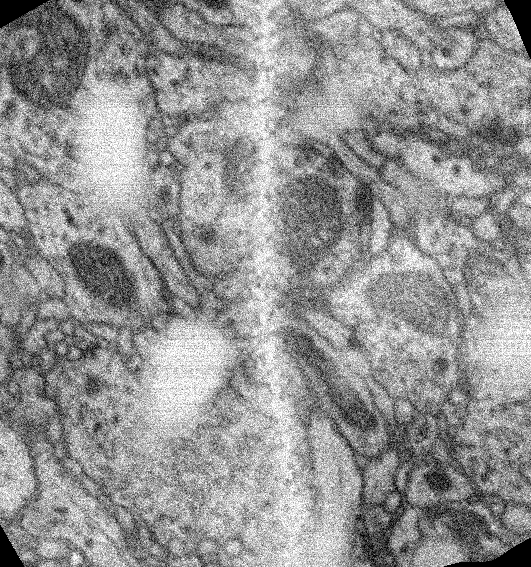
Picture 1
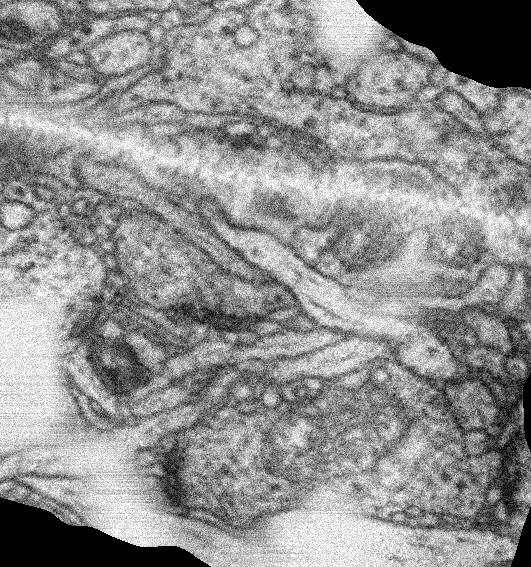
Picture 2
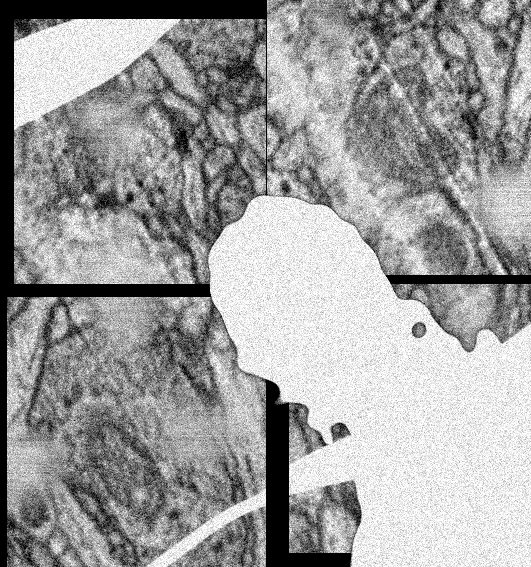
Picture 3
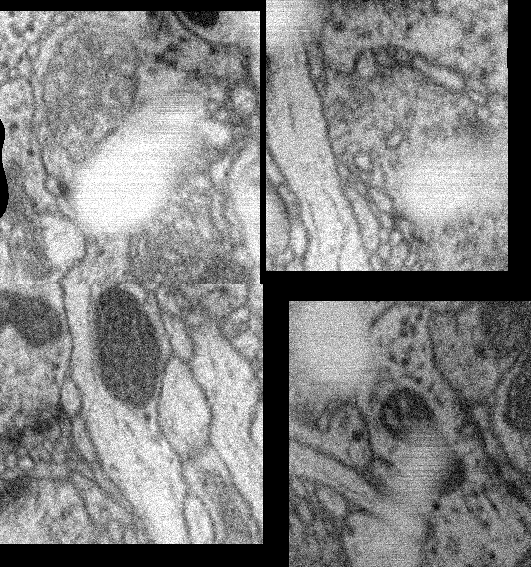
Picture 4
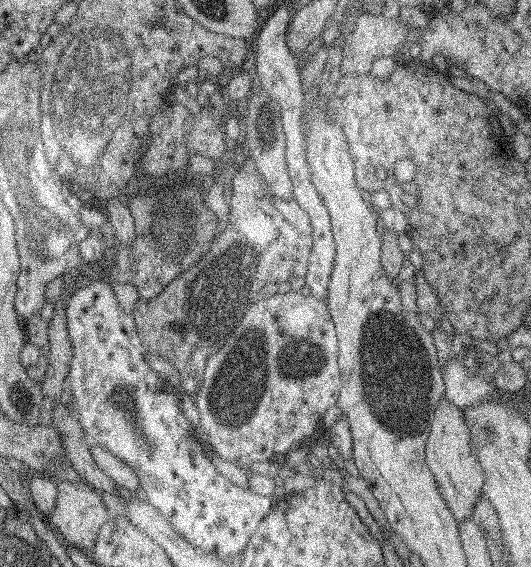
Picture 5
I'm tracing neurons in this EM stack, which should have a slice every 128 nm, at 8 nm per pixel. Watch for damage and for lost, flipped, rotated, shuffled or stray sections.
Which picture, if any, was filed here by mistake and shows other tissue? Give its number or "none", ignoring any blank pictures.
none

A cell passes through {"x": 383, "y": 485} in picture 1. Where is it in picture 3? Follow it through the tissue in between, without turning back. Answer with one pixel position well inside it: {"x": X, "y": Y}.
{"x": 496, "y": 11}

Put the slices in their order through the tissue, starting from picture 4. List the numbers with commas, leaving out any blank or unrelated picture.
4, 5, 1, 3, 2

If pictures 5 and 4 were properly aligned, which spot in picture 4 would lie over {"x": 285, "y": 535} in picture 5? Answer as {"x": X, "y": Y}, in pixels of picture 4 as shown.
{"x": 16, "y": 511}

